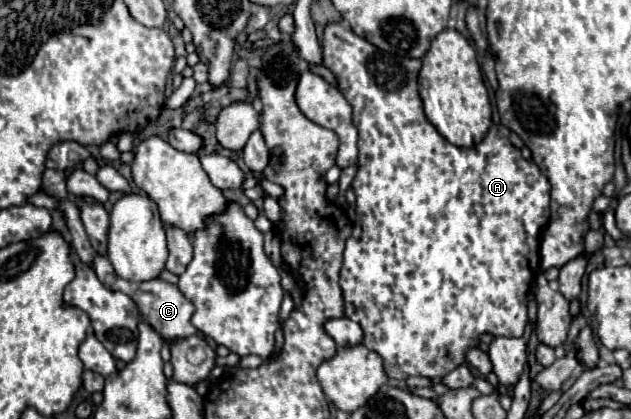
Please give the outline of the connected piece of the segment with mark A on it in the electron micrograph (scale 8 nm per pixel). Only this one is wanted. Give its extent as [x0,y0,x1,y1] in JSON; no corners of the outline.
[322,23,550,379]

